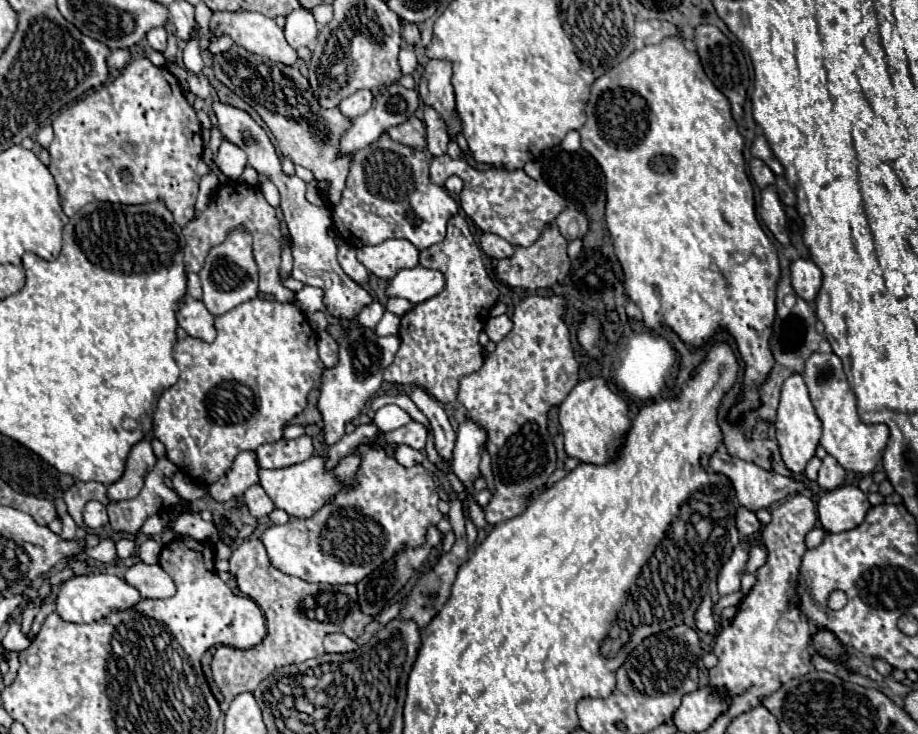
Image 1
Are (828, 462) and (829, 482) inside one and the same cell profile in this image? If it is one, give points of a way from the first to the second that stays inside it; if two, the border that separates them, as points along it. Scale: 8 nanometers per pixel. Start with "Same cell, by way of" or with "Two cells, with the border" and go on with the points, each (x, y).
Same cell, by way of (832, 481)

